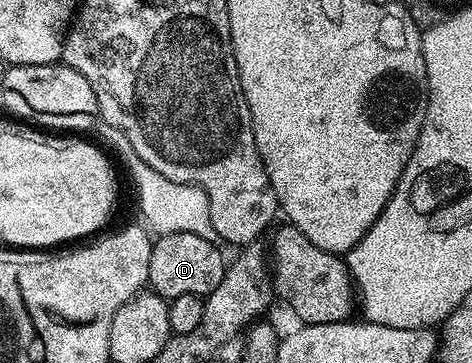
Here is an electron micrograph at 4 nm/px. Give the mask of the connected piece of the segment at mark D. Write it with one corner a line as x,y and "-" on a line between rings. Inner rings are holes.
195,233
160,236
153,243
148,286
166,301
184,295
208,297
215,285
223,281
223,273
227,266
227,259
221,256
220,249
222,250
217,243
207,241
203,237
195,237

